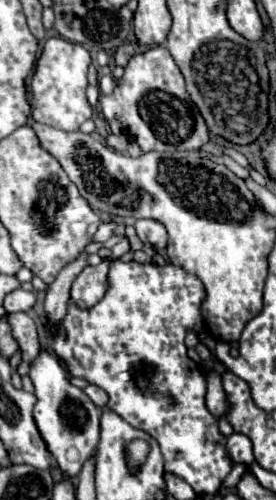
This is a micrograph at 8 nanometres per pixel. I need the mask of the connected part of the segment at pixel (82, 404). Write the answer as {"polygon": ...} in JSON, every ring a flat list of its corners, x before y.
{"polygon":[[42,350,40,356,32,362,30,378,34,382,34,394,38,398,34,406,34,420,40,430,40,436,64,476,74,478,80,474,84,462,90,458,90,454,100,442,100,410,80,388,70,384,64,366,54,354,46,350]]}

